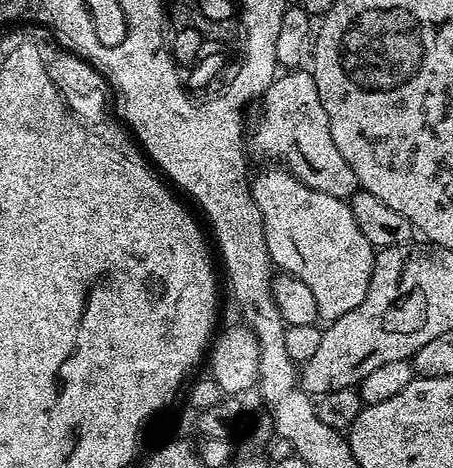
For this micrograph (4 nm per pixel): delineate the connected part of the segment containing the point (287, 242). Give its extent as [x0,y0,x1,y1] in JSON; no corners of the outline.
[251,165,375,321]

